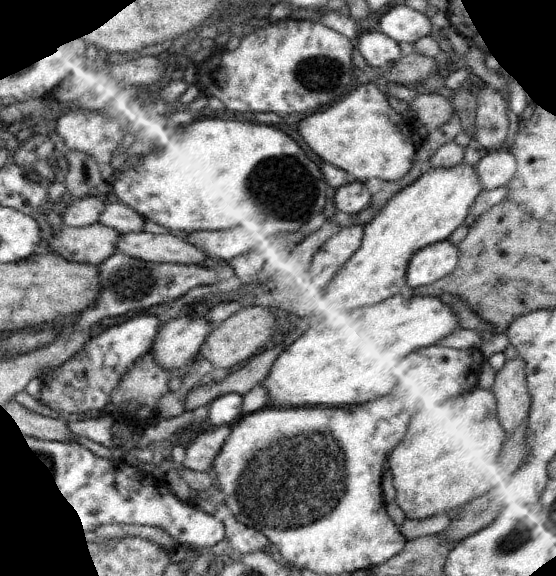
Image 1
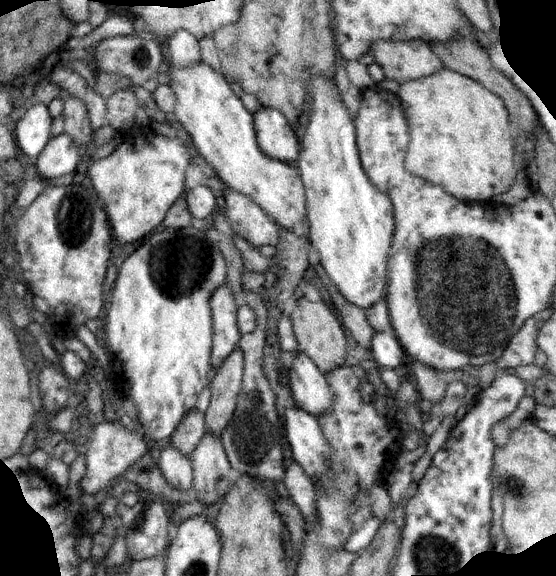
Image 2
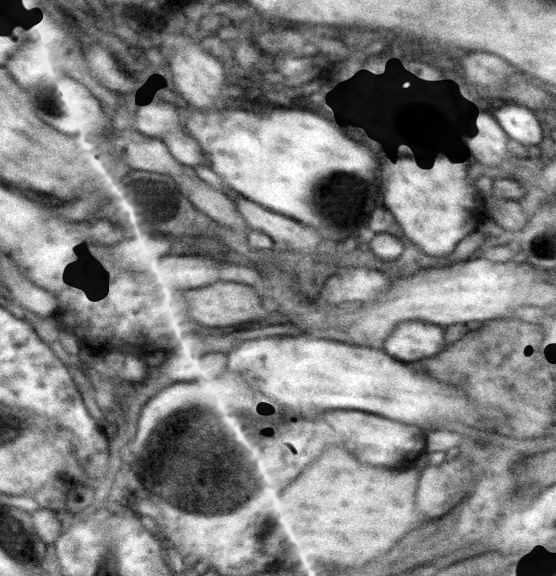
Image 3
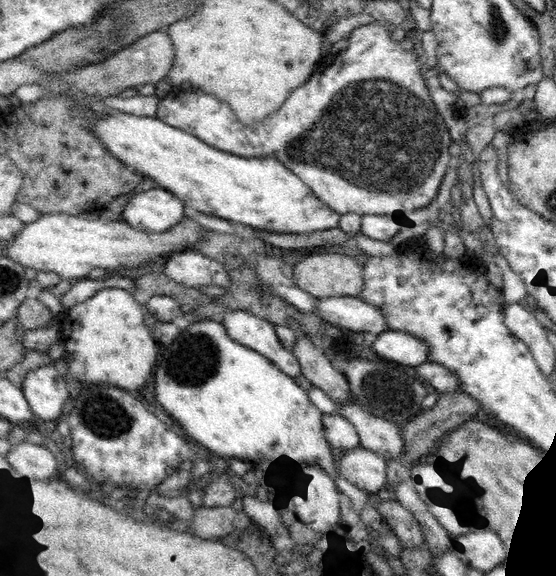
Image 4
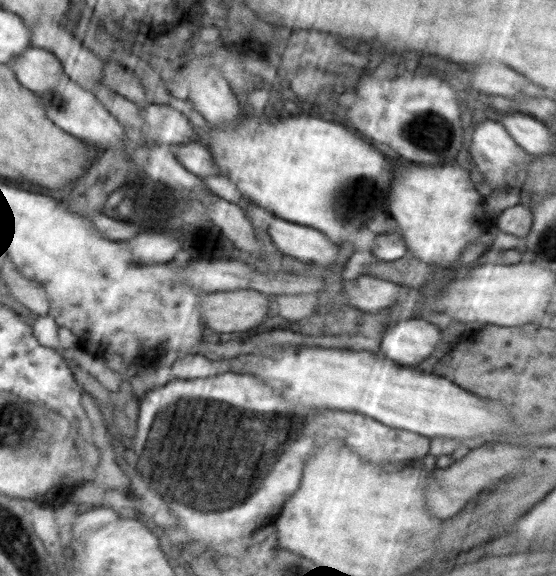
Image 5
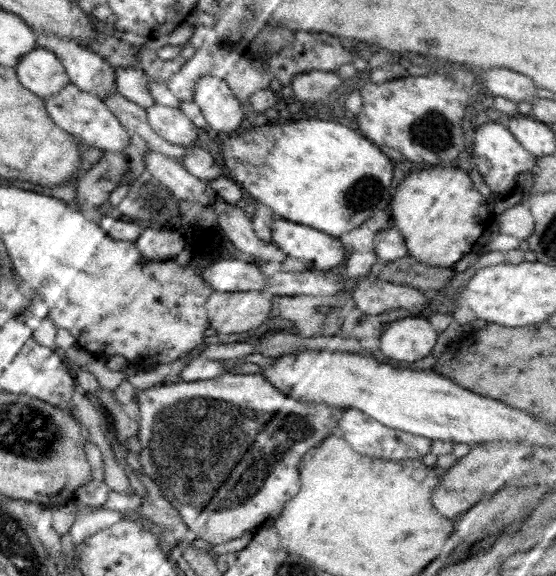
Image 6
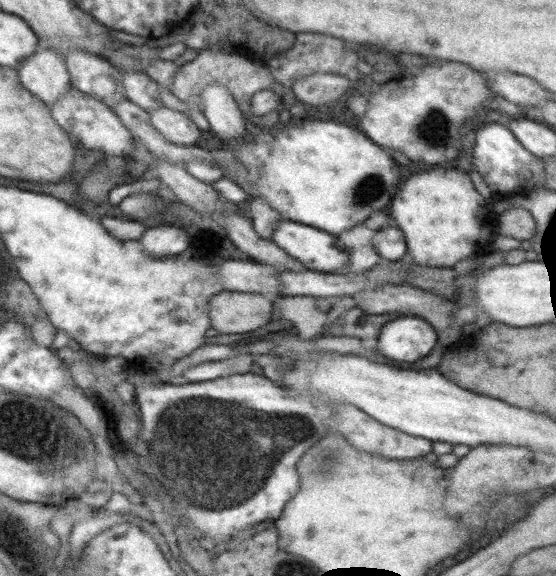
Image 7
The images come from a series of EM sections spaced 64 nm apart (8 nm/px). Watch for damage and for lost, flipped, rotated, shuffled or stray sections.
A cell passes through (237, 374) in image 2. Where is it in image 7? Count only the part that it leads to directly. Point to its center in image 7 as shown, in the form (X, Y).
(264, 251)

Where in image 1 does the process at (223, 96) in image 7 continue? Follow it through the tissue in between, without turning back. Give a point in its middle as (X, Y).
(88, 132)

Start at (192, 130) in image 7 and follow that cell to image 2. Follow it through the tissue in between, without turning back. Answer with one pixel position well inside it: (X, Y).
(177, 469)

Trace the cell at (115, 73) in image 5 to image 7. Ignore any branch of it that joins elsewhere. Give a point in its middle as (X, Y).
(139, 89)

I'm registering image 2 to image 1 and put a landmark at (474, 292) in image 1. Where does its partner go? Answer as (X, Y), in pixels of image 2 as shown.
(306, 91)

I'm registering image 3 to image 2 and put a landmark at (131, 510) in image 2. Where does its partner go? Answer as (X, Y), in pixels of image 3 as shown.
(131, 61)

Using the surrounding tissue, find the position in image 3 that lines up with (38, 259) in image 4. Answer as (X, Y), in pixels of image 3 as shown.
(517, 271)

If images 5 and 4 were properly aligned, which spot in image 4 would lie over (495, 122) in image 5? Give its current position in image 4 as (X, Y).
(36, 414)

